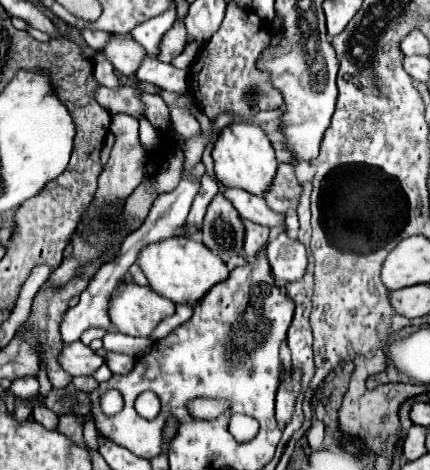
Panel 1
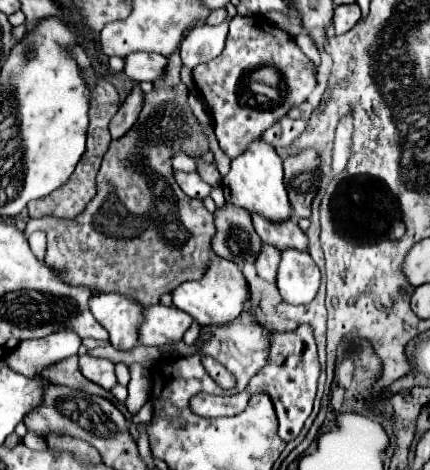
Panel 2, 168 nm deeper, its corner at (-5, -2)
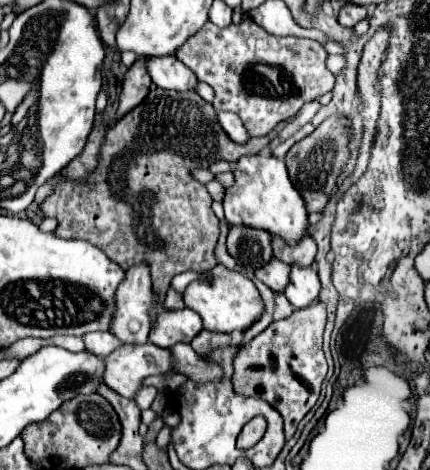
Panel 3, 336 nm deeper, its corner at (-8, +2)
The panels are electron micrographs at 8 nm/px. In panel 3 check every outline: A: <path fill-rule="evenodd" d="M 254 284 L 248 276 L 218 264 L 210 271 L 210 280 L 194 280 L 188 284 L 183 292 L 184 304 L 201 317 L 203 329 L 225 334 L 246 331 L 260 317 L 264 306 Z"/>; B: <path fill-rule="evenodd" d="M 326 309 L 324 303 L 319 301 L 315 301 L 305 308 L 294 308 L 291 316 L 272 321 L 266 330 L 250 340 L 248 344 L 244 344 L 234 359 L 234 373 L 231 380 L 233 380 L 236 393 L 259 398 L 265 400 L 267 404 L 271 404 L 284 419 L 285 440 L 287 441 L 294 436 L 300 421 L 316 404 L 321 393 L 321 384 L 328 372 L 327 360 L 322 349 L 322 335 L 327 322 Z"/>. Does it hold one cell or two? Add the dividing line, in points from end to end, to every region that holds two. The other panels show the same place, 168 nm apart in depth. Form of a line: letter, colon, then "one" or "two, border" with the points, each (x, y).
A: one
B: one

